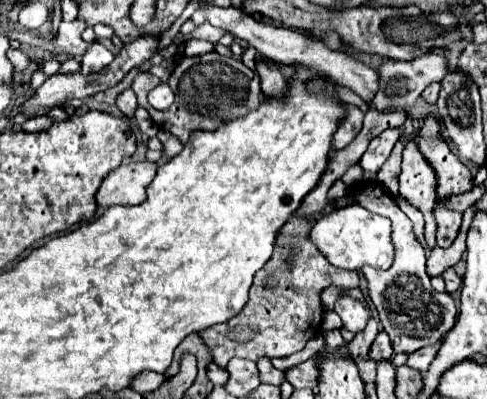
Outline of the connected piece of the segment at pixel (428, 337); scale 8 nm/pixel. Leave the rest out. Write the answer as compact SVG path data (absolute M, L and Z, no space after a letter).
M361 181L359 187L351 187L347 193L349 201L359 203L367 211L379 213L391 219L391 241L395 245L395 261L387 271L365 265L361 271L369 281L369 297L379 311L381 329L387 331L393 343L395 353L413 353L419 347L427 347L447 335L457 321L455 301L447 293L437 293L431 287L431 281L425 271L425 249L415 239L411 221L397 207L395 199L385 191L379 181Z

